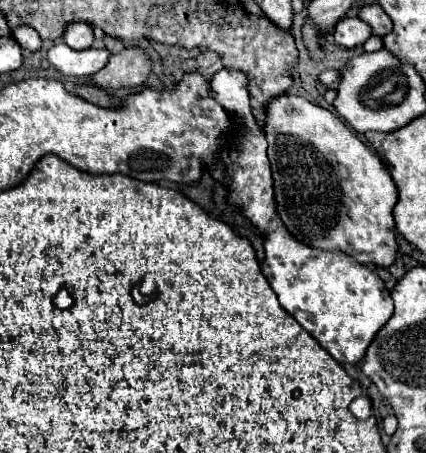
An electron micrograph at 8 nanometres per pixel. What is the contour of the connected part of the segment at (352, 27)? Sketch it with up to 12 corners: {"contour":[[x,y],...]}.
{"contour":[[361,18],[339,20],[333,36],[353,50],[373,36]]}

